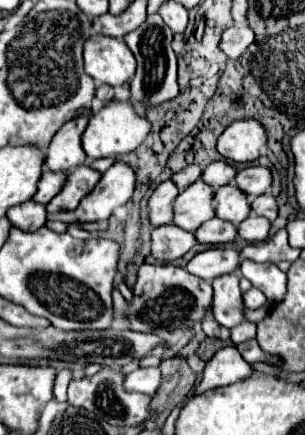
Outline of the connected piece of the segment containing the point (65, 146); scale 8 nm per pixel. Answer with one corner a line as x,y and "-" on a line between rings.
80,115
68,121
66,125
62,125
62,129
50,141
50,147
44,159
44,167
48,167
50,171
72,171
84,165
86,153
80,145
80,137
82,137
84,125
88,125
86,121
88,117

